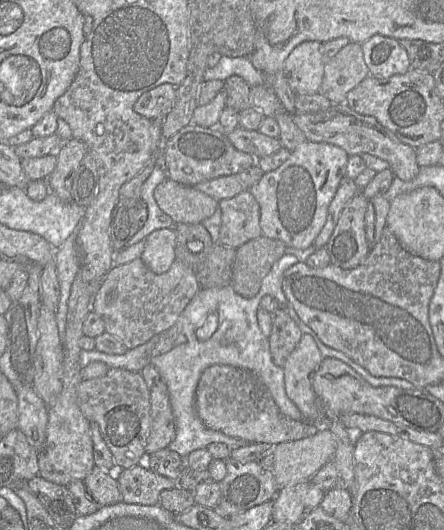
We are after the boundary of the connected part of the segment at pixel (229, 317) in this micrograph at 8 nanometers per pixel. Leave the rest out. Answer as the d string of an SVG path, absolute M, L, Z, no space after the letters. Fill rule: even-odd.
M286 255L277 265L273 264L270 272L263 278L259 292L252 298L244 298L237 294L232 285L200 289L183 309L175 322L178 337L175 346L166 353L152 356L146 355L145 345L127 350L124 354L108 357L110 369L126 369L141 372L148 364L153 365L159 372L161 380L166 384L175 423L175 438L168 448L177 452L184 460L194 450L205 448L215 442L227 445L231 450L246 445L244 439L231 437L222 432L212 430L204 425L195 409L195 392L202 372L212 365L232 365L250 370L267 388L274 399L279 411L294 420L303 420L297 406L289 399L285 390L283 368L274 364L270 353L268 338L262 333L257 321L257 311L263 296L270 295L277 299L280 308L285 310L301 329L303 334L313 337L323 358L337 358L349 366L350 358L343 352L325 345L311 327L306 325L298 316L292 304L286 298L282 281L284 272L298 262L294 255ZM216 312L218 328L206 341L199 341L196 330L203 325L207 315Z

